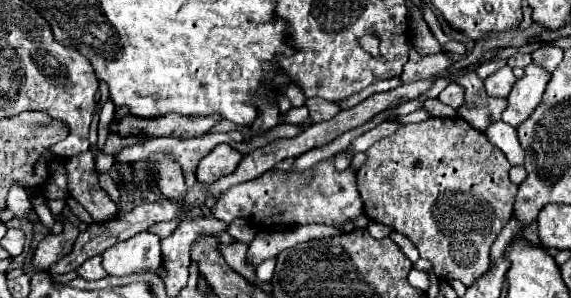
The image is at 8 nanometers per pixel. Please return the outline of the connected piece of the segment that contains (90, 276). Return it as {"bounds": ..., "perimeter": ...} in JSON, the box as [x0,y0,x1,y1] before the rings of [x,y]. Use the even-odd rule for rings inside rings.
{"bounds":[76,255,108,281],"perimeter":[[[101,255],[88,259],[76,270],[78,276],[87,281],[96,281],[106,277],[108,274],[103,269],[101,261]]]}

